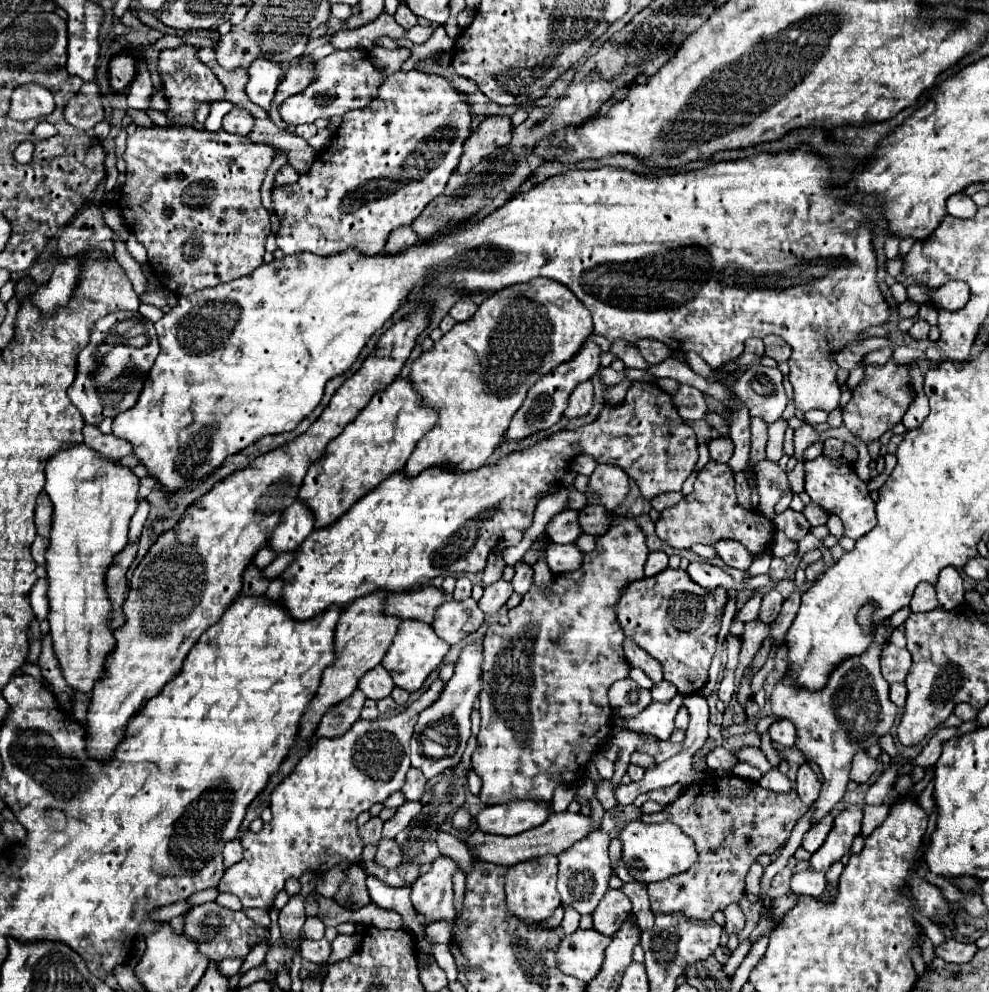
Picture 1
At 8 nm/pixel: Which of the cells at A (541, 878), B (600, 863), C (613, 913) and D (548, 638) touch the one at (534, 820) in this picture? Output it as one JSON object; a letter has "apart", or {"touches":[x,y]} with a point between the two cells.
{"A":"apart","B":"apart","C":"apart","D":{"touches":[518,800]}}

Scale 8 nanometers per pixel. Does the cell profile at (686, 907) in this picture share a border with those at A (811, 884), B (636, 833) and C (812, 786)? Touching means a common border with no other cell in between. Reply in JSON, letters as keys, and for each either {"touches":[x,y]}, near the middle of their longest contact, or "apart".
{"A":"apart","B":{"touches":[686,835]},"C":{"touches":[801,799]}}

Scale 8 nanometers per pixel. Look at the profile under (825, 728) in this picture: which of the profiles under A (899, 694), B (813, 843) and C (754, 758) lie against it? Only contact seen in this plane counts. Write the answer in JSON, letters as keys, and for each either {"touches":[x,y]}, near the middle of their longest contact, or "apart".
{"A":{"touches":[890,698]},"B":{"touches":[820,820]},"C":"apart"}

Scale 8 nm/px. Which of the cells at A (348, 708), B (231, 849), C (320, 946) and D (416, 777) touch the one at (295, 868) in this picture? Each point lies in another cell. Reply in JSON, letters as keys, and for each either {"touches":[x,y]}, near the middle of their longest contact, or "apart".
{"A":{"touches":[341,735]},"B":{"touches":[242,854]},"C":"apart","D":{"touches":[404,779]}}

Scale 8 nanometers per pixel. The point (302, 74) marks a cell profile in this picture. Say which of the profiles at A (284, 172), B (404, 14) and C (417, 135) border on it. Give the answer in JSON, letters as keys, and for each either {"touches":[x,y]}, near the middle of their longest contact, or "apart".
{"A":"apart","B":"apart","C":"apart"}

